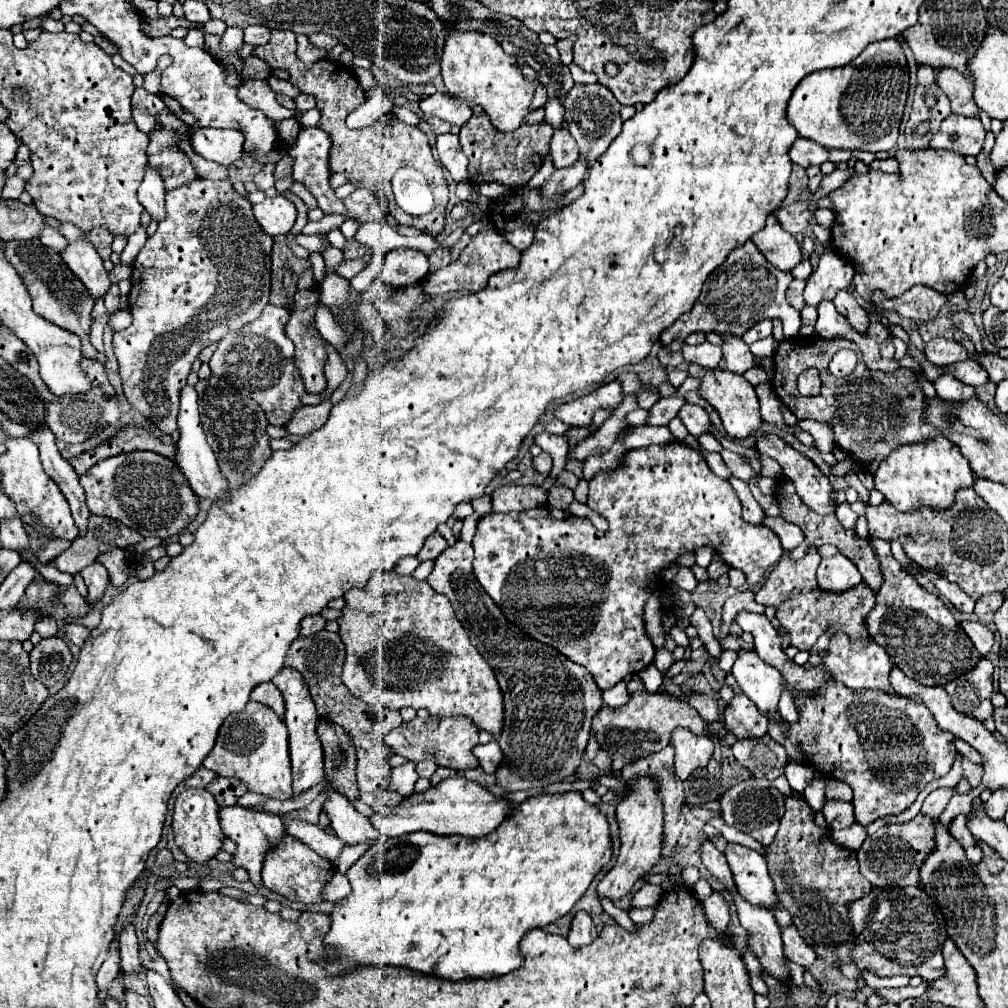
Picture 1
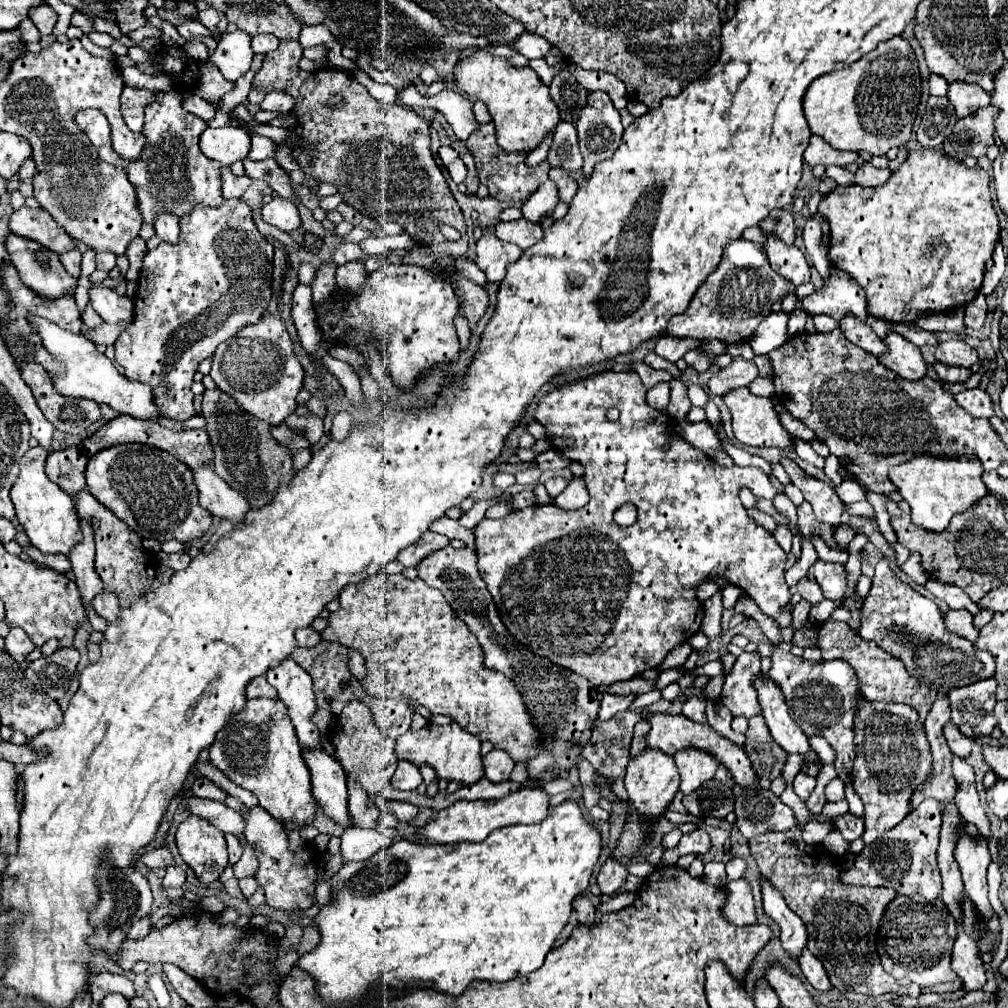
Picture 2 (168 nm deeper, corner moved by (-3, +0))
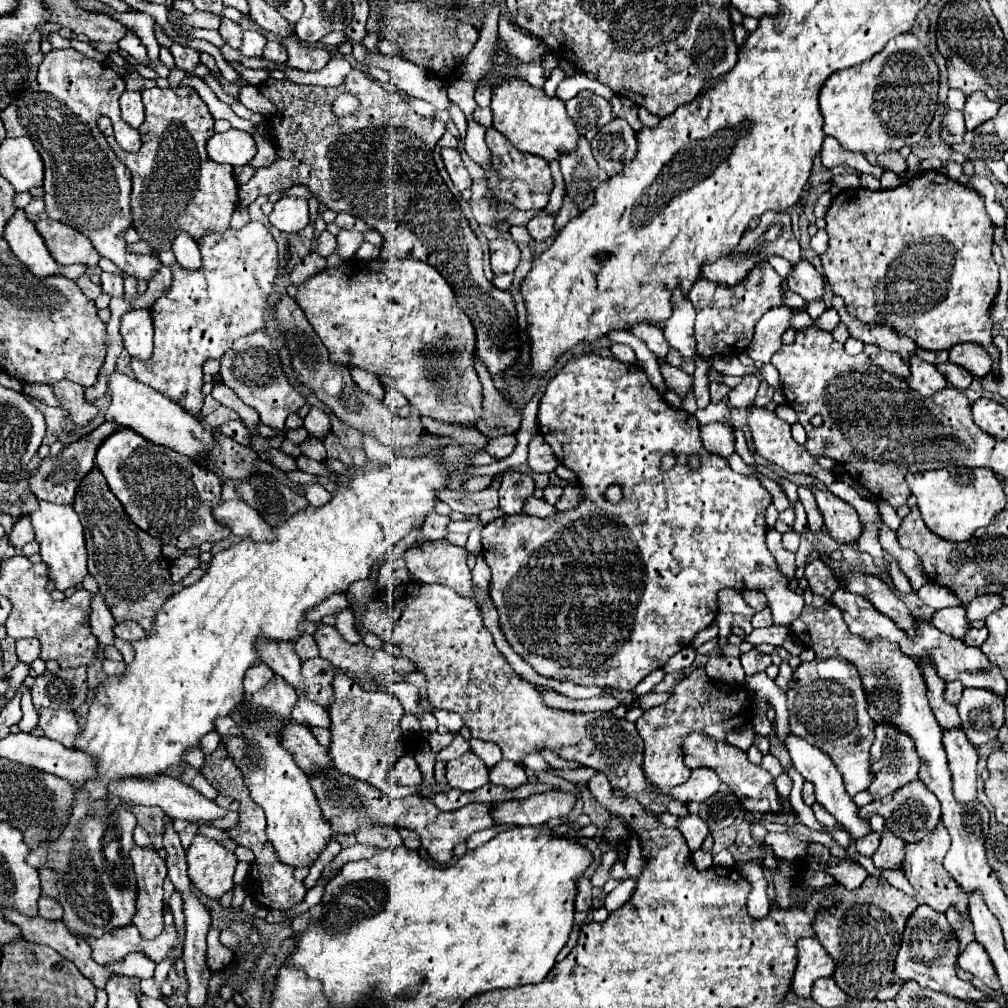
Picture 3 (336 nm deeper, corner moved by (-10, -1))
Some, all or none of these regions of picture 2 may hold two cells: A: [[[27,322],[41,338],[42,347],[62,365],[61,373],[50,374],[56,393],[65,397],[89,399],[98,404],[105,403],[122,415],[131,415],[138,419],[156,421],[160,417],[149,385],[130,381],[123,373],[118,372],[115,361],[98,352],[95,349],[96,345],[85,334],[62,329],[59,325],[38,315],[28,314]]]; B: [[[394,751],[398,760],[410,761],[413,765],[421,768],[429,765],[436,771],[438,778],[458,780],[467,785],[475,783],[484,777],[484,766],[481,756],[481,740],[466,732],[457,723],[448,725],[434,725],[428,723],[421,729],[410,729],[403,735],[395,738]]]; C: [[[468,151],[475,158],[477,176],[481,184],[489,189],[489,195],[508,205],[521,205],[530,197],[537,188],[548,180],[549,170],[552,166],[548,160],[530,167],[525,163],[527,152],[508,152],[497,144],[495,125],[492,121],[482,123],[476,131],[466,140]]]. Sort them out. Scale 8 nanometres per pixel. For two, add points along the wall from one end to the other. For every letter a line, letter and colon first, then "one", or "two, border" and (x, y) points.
A: one
B: one
C: one

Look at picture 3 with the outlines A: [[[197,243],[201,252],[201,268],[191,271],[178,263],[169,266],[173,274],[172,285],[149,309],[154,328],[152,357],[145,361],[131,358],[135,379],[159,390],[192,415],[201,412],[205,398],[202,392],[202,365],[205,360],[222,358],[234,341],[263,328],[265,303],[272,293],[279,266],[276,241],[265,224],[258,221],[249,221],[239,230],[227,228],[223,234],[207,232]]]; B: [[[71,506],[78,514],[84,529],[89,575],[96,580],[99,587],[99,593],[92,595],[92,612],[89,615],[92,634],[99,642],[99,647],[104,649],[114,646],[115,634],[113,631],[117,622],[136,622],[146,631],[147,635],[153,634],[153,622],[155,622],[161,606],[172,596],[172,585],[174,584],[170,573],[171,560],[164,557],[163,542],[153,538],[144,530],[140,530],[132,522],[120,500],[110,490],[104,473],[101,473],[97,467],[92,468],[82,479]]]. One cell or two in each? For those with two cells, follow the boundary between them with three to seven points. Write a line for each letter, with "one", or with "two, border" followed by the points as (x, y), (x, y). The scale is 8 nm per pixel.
A: one
B: two, border (99, 593), (102, 595), (105, 605), (116, 622)

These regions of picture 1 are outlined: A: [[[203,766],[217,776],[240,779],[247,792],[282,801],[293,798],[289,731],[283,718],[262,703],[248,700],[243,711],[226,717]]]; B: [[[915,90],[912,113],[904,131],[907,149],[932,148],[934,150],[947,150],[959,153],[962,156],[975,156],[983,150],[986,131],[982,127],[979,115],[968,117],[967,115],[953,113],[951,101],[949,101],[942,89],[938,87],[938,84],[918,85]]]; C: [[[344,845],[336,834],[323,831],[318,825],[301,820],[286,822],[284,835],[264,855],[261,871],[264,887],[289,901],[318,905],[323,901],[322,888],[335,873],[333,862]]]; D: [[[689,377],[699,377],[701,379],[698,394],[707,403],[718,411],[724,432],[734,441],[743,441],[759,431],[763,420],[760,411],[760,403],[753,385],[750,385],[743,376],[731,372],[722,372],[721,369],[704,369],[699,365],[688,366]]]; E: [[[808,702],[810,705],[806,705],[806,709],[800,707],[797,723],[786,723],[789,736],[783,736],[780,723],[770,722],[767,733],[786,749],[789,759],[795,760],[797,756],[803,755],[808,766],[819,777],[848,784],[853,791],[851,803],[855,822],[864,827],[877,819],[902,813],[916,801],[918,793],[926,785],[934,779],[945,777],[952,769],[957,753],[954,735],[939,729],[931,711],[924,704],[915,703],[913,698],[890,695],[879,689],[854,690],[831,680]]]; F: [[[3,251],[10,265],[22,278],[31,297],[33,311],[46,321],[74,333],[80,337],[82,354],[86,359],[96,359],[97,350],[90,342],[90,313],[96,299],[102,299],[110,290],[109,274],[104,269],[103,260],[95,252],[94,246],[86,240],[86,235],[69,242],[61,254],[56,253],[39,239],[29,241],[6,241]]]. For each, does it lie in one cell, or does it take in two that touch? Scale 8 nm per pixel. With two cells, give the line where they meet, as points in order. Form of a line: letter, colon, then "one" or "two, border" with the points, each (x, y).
A: one
B: two, border (952, 111), (929, 140), (929, 147)
C: two, border (285, 833), (287, 832), (291, 836), (298, 838), (332, 862)
D: one
E: one
F: two, border (61, 254), (60, 256), (69, 270), (84, 285), (86, 293), (94, 300)

